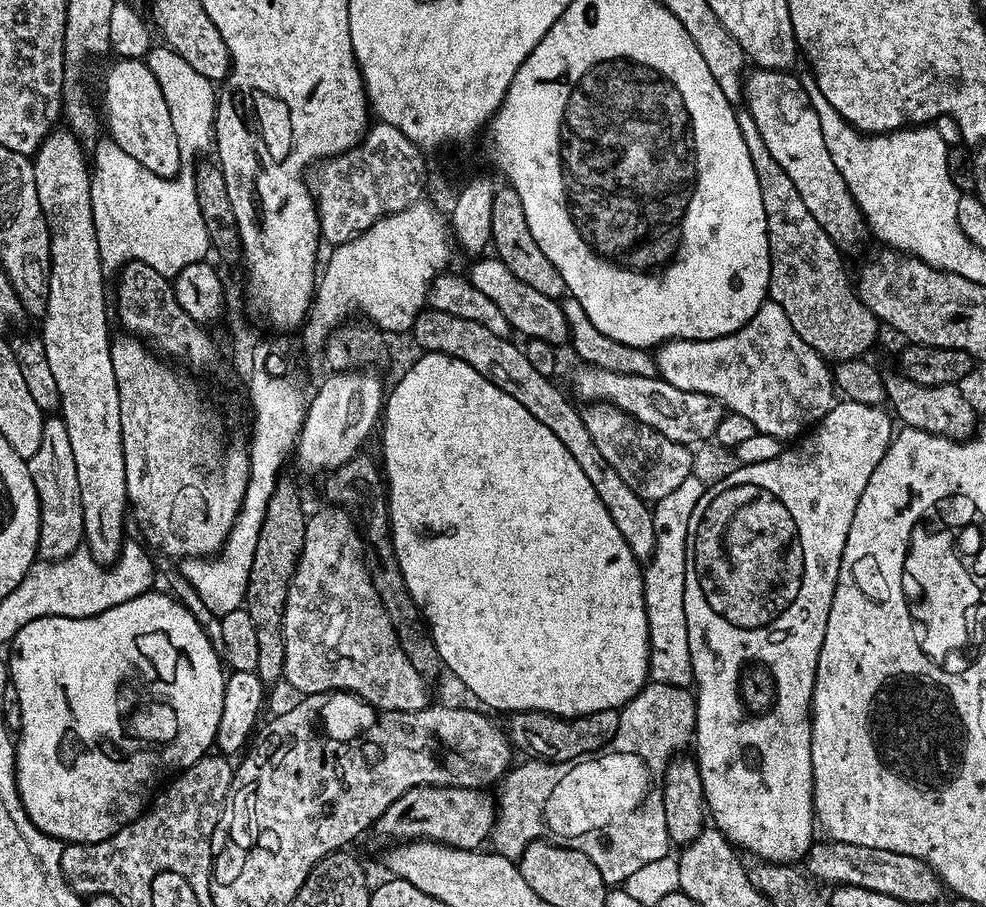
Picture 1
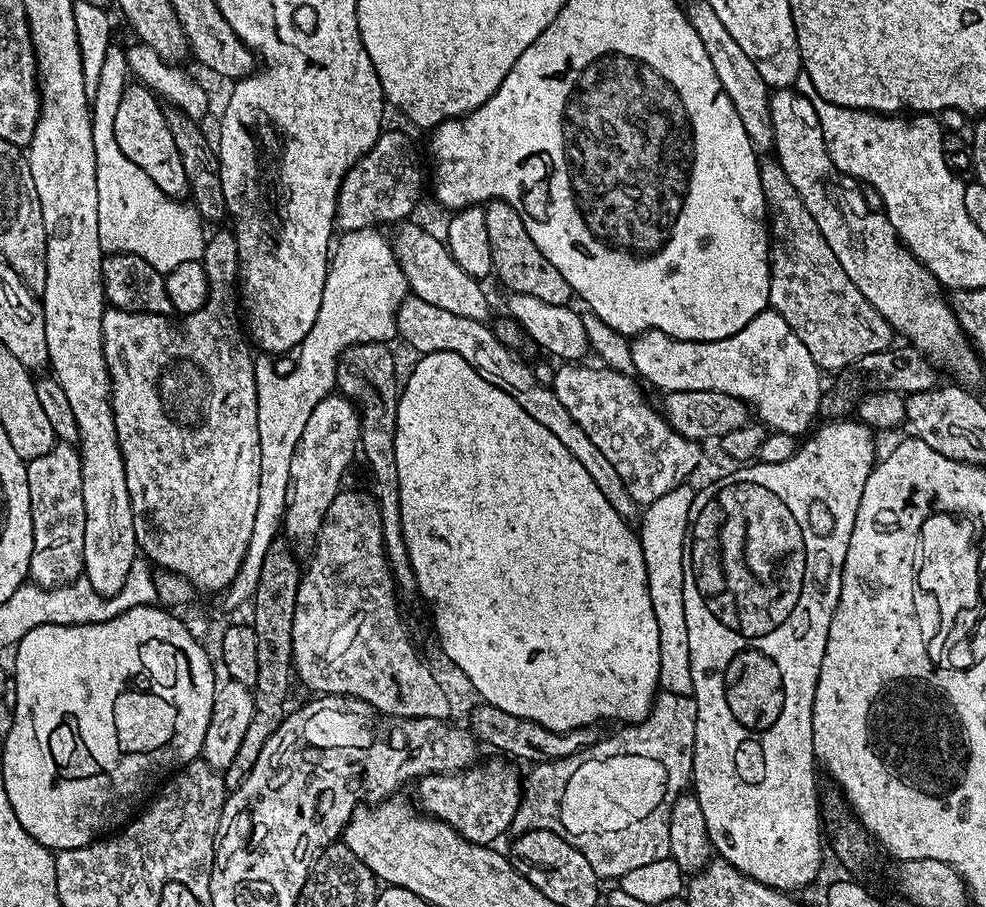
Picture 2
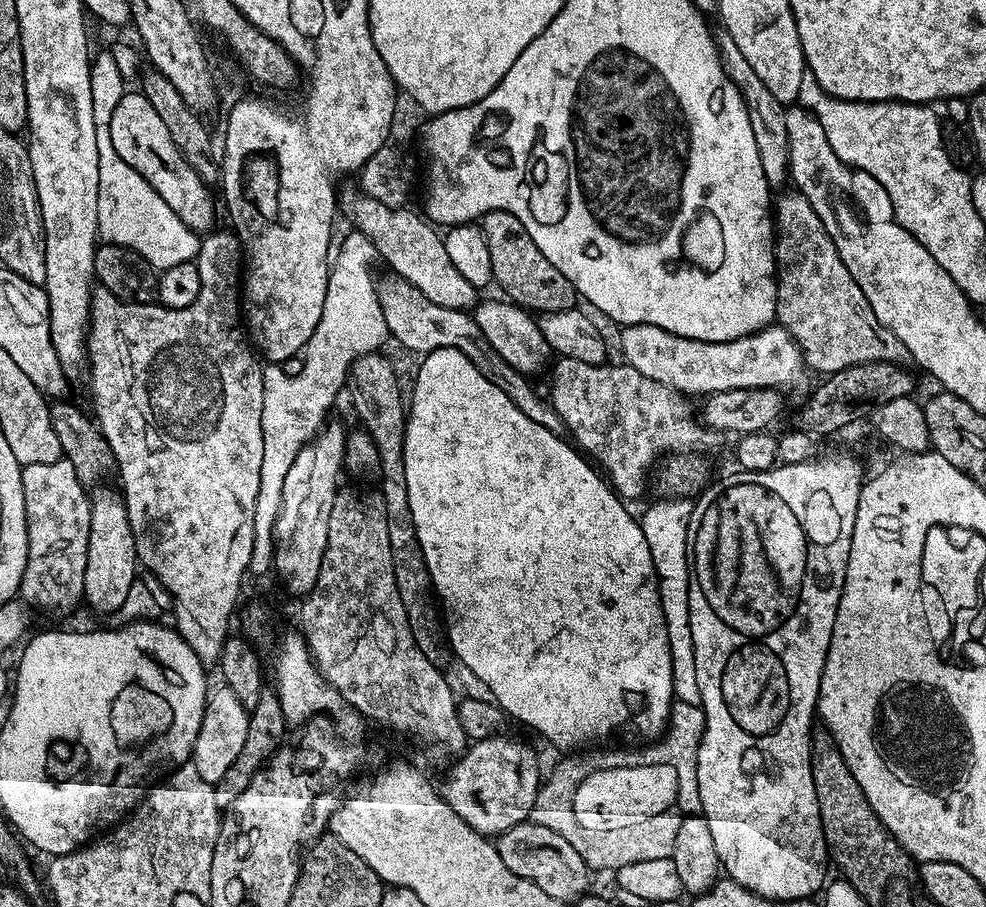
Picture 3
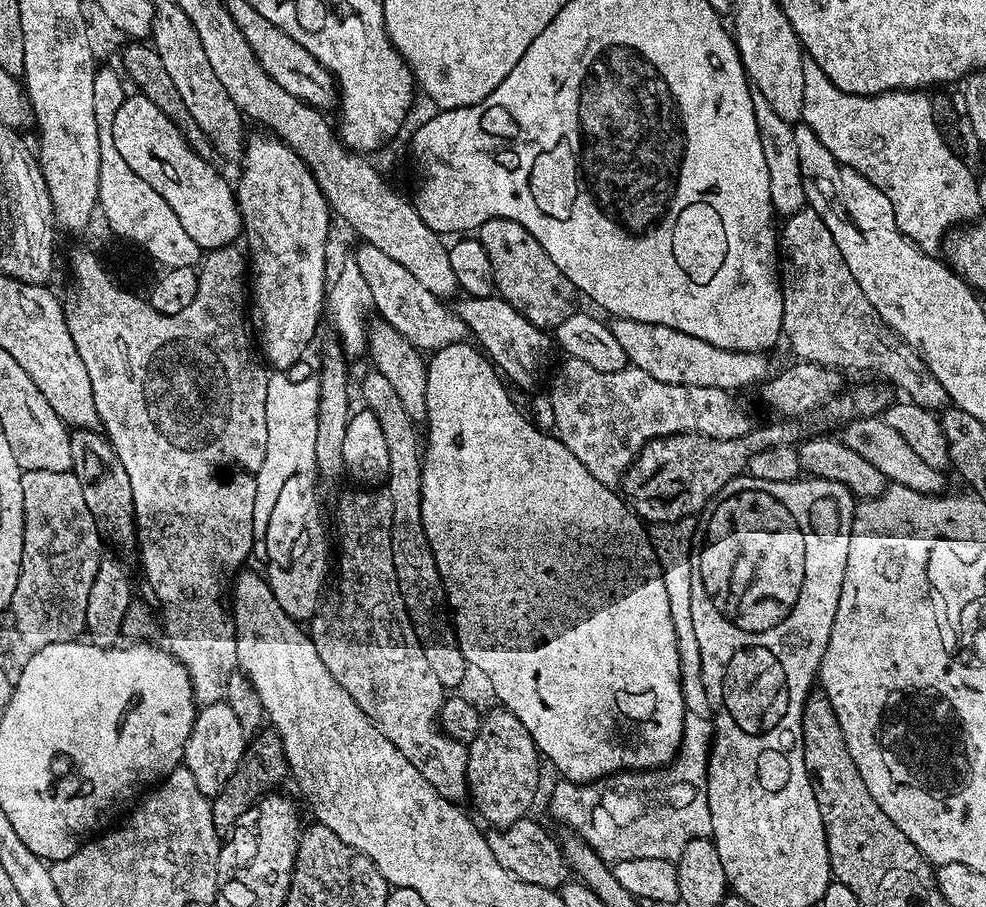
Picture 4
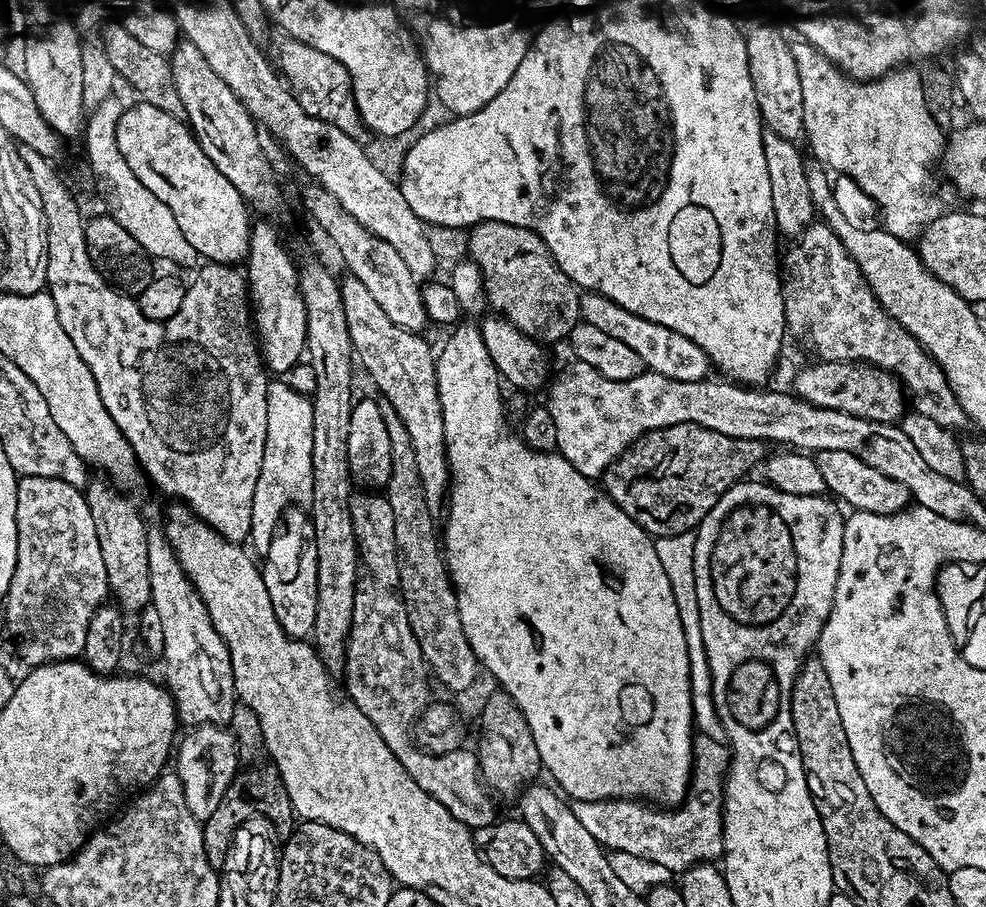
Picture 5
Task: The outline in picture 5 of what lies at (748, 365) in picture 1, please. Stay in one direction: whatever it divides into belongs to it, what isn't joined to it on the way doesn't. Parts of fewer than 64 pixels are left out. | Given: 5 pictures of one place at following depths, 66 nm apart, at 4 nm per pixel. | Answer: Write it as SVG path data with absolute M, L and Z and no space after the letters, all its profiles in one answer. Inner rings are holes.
M585 291L581 295L580 315L583 323L598 326L598 330L618 338L618 342L626 342L626 346L630 346L630 350L634 350L634 354L642 358L647 371L682 381L702 380L709 375L708 355L693 340L666 326L658 326L658 322L650 322L638 314L630 314L626 306L618 306L618 302L598 292Z

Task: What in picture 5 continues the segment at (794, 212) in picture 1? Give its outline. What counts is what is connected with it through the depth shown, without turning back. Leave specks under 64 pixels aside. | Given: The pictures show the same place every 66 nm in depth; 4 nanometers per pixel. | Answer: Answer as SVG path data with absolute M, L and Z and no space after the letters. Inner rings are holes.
M813 222L795 239L791 241L792 244L788 248L788 253L783 253L782 256L782 287L784 289L784 322L789 333L792 332L800 340L809 340L812 343L812 348L817 352L817 357L820 360L855 360L857 362L865 362L867 364L873 364L876 368L885 368L888 372L892 373L897 380L901 381L903 387L906 389L907 395L910 397L911 407L918 414L926 414L926 418L934 418L934 422L938 422L944 428L950 428L953 430L959 430L959 428L969 427L970 421L965 414L962 406L954 390L948 384L946 374L942 370L942 366L931 356L923 346L920 345L915 338L912 337L909 332L893 318L890 313L883 308L878 302L878 298L870 290L870 286L866 282L866 278L862 274L862 270L858 266L858 262L854 262L854 258L846 250L846 246L842 246L842 242L838 238L838 234L834 234L834 230L831 226L823 222Z

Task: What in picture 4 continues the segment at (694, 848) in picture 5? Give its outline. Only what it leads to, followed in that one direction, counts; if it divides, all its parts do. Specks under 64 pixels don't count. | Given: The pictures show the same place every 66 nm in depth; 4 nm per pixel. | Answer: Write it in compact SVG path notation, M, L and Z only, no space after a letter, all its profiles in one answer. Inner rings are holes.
M685 711L684 738L671 766L663 770L645 769L643 772L625 770L609 777L607 782L576 784L559 781L560 784L552 792L552 812L558 819L565 820L572 827L569 829L581 836L603 860L615 862L630 858L662 858L675 862L691 840L703 840L712 834L708 805L708 755L712 752L713 739L711 719Z

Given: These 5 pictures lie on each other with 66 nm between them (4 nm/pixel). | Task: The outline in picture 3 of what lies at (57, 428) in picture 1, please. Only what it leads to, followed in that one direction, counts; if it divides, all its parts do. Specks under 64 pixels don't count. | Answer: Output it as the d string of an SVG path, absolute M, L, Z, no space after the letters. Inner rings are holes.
M63 458L45 464L26 464L21 467L22 494L26 506L26 534L28 553L26 570L18 593L25 605L45 608L48 612L68 612L76 603L84 600L86 578L86 550L90 542L90 492L78 478L74 466Z

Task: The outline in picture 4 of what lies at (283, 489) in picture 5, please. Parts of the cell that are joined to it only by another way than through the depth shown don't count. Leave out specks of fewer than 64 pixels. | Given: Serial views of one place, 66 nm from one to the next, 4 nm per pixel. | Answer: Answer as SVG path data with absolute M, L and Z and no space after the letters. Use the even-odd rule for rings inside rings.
M284 374L269 375L266 386L266 458L262 458L262 470L258 470L254 490L254 538L257 542L264 539L282 486L286 486L290 478L315 469L314 441L318 439L319 393L320 381L315 375L293 384L289 384Z

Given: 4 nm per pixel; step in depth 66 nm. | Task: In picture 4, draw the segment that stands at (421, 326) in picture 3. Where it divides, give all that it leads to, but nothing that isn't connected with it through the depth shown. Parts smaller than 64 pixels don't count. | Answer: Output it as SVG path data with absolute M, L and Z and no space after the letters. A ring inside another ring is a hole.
M361 243L359 247L354 253L354 259L370 290L372 308L380 311L379 319L383 323L394 326L398 334L402 334L415 348L421 350L445 348L451 344L465 343L469 339L470 333L462 318L454 315L441 297L430 294L430 290L426 290L426 286L422 286L422 282L418 282L410 270L406 270L406 266L382 254L378 246Z

